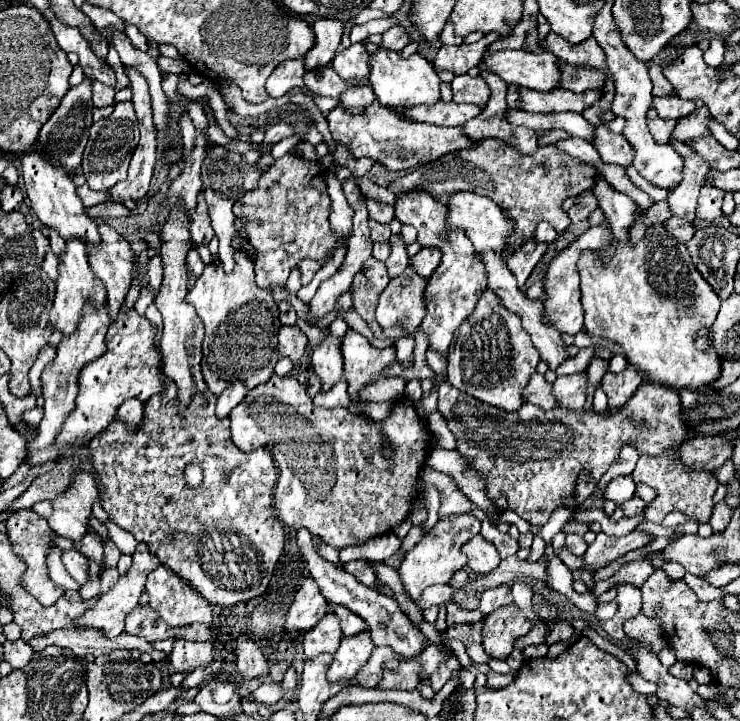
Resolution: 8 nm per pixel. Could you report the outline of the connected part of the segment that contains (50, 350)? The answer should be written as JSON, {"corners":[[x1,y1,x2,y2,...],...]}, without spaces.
{"corners":[[46,344,46,346,40,350,40,354,38,354,38,358,36,358,36,364,32,366,32,390,34,390,34,394,40,392,40,372,44,370,44,366,46,366,50,360,54,360,54,356,56,356,56,346,52,346,52,344]]}

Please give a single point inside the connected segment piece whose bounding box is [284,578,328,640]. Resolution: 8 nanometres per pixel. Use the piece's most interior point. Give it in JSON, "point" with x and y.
{"point":[308,607]}

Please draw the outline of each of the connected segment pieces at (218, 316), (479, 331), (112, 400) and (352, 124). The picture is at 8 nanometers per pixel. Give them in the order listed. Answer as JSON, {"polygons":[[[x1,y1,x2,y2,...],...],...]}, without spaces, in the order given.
{"polygons":[[[238,250,234,260,236,266,230,274,222,270,222,264,206,266,194,288,186,294,186,302,194,304,206,328,202,374,208,388,216,396,234,380,242,380,246,388,264,384,272,376,274,364,278,362,278,304,272,300,268,290,256,286,252,258,244,250]],[[482,290,474,312,454,332,448,352,448,380,454,388,484,404,516,412,522,406,520,392,536,372,538,362,540,354,528,332,524,332,520,318,506,308,500,308,494,292]],[[128,310,128,314,120,314,114,320,106,336,108,352,98,360,86,364,78,374,80,392,76,396,76,408,68,414,68,420,64,422,52,446,44,450,30,450,28,454,30,466,42,466,44,462,58,460,66,446,80,448,88,444,116,418,116,410,120,408,122,402,130,398,138,398,140,402,146,402,148,398,164,390,164,382,160,380,162,378,160,352,154,348,154,336,156,336,156,328,144,316,136,316,134,310]],[[376,100,360,116,350,116,342,108,332,110,328,114,328,128,332,132,332,140,340,146,346,146,354,158,368,156,376,162,382,162,386,168,394,172,408,170,420,164,428,164,444,154,470,148,476,144,462,134,462,128,446,128,446,126,410,122,402,118,396,108,384,108]]]}

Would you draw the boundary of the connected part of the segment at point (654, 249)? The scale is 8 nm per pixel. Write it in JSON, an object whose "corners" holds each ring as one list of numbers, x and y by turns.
{"corners":[[596,180,592,192,600,200,600,210,618,242,610,262,602,262,590,250,584,250,578,260,588,334,620,344,628,362,636,364,654,384,676,390,712,384,720,376,720,360,712,352,700,352,694,346,694,338,704,336,716,320,720,298,690,262,686,244,662,232,662,222,650,224,644,238,632,244,630,230,646,210,606,180]]}

